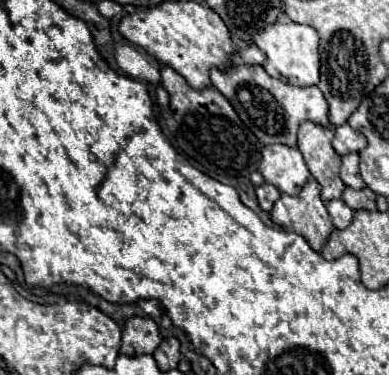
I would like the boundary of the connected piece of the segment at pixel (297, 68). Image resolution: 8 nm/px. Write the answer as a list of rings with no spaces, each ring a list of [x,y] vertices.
[[[280,19],[274,25],[268,25],[262,33],[254,37],[254,43],[264,51],[266,63],[262,65],[268,75],[274,79],[292,83],[292,85],[318,85],[318,69],[320,69],[320,55],[318,55],[318,33],[310,25],[300,25]]]

